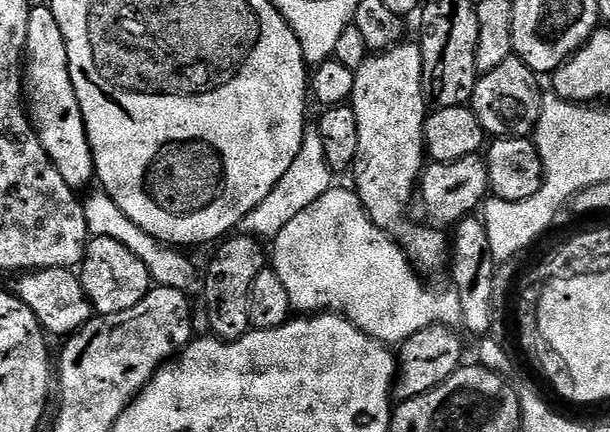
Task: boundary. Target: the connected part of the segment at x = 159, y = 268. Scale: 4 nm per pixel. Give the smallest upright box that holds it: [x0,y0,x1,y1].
[82,192,200,291]

